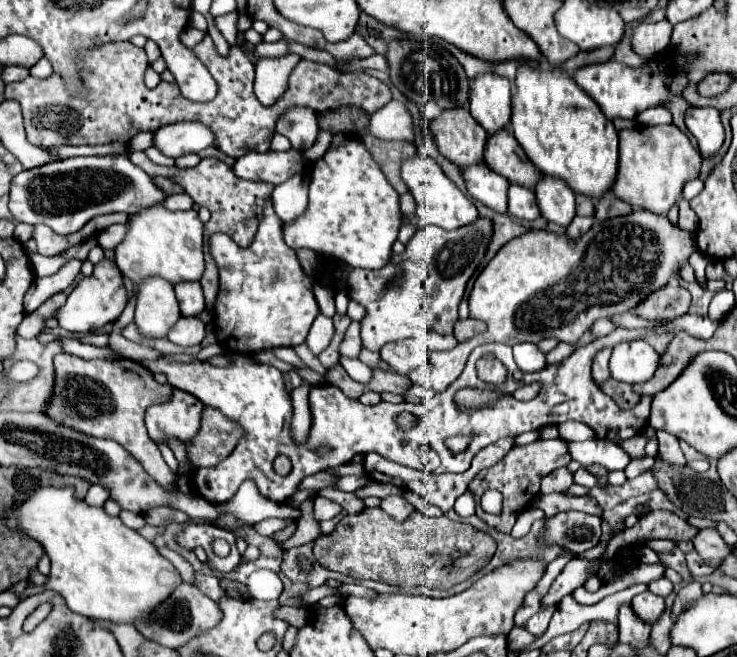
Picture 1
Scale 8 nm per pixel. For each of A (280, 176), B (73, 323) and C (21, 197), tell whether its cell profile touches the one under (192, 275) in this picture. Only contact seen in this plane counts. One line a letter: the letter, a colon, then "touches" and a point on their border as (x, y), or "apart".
A: apart
B: touches (119, 269)
C: touches (143, 208)

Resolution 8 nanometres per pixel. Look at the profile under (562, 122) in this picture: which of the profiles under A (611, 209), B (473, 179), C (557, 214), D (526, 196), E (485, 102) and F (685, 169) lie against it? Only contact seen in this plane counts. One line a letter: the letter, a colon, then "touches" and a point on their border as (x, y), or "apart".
A: touches (602, 196)
B: apart
C: touches (563, 181)
D: apart
E: touches (511, 108)
F: touches (617, 162)

